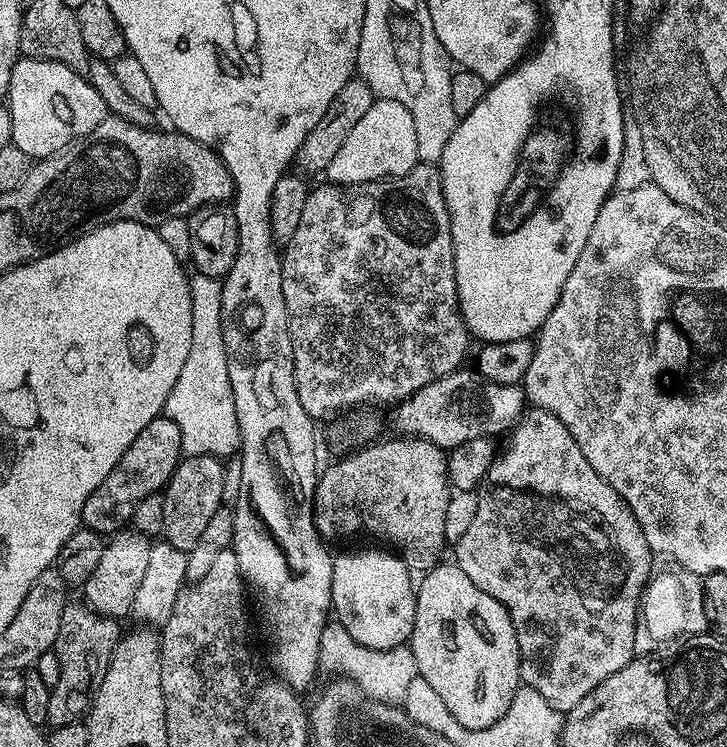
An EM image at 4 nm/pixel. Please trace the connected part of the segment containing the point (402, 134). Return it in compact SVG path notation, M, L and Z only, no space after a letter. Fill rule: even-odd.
M373 99L370 110L366 110L354 130L350 130L338 154L334 154L334 162L330 162L326 176L333 184L365 184L405 176L419 160L418 137L410 110L393 100Z

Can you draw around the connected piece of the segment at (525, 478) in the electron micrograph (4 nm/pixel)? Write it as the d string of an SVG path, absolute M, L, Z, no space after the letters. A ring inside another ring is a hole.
M539 410L529 411L516 425L511 436L508 449L505 452L503 449L497 455L490 470L484 475L478 492L478 510L474 514L474 522L470 522L466 534L462 534L462 538L455 541L454 563L464 571L466 578L470 578L470 582L474 582L474 586L478 586L478 590L486 590L490 598L498 598L498 602L506 606L518 638L520 679L523 687L538 690L538 694L542 694L542 698L546 698L546 702L550 702L554 710L566 714L574 706L578 706L578 702L582 702L582 698L586 698L586 694L590 694L594 686L602 686L602 682L606 682L610 674L618 674L618 670L622 670L622 666L629 664L637 655L636 626L638 630L641 601L654 572L654 553L648 547L642 534L642 526L634 518L628 503L620 497L618 490L614 490L614 486L603 480L598 470L594 470L594 466L590 466L590 462L586 462L586 454L578 450L578 442L574 442L570 430L566 430L566 426L562 426L562 422L554 418L554 414Z

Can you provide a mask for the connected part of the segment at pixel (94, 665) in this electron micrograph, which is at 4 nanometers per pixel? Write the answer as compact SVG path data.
M68 602L62 610L61 628L54 647L60 663L60 673L58 682L50 689L48 711L48 724L52 728L74 724L87 717L98 686L106 674L109 662L112 661L112 651L122 635L122 629L116 625L119 623L113 617L104 616L93 607L80 604Z

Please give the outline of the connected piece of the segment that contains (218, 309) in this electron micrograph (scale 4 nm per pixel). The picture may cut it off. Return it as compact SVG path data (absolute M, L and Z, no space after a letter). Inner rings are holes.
M199 274L188 281L190 286L190 354L186 354L186 363L182 365L182 374L166 398L163 415L169 416L182 433L182 453L184 456L214 456L227 458L240 451L240 427L238 414L234 406L234 394L230 374L226 366L226 346L222 338L222 287L220 280Z

